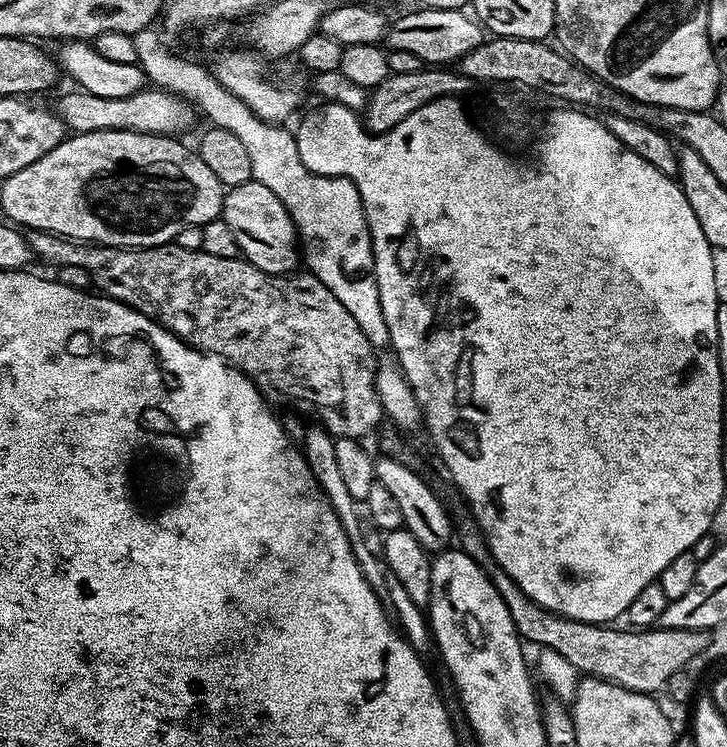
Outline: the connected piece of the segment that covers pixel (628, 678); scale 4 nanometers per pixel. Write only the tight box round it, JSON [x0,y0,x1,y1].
[504,588,709,694]

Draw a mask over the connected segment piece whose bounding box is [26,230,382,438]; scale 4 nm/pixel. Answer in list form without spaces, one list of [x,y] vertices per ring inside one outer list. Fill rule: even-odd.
[[[35,230],[29,231],[26,239],[37,261],[45,260],[53,269],[82,266],[103,295],[111,300],[121,300],[134,310],[151,316],[179,340],[187,340],[193,348],[227,360],[256,381],[265,393],[277,392],[280,396],[305,400],[320,408],[324,415],[322,427],[332,437],[364,438],[382,420],[375,386],[377,353],[366,334],[358,330],[358,322],[354,322],[350,310],[346,310],[326,286],[322,286],[317,276],[271,276],[243,258],[215,257],[203,250],[186,250],[174,242],[153,248],[106,248],[103,244],[70,240],[53,232]]]

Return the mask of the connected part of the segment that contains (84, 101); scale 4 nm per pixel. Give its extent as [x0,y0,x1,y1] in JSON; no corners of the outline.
[54,86,198,137]

